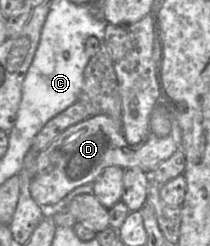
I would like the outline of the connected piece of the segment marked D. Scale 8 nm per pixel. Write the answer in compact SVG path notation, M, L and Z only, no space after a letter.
M108 115L91 116L67 128L46 149L38 153L36 169L30 185L32 198L41 207L54 206L75 188L94 183L109 167L125 170L139 168L148 175L176 150L181 148L182 132L175 118L171 120L171 131L166 137L158 137L152 131L137 145L127 143L122 120Z

